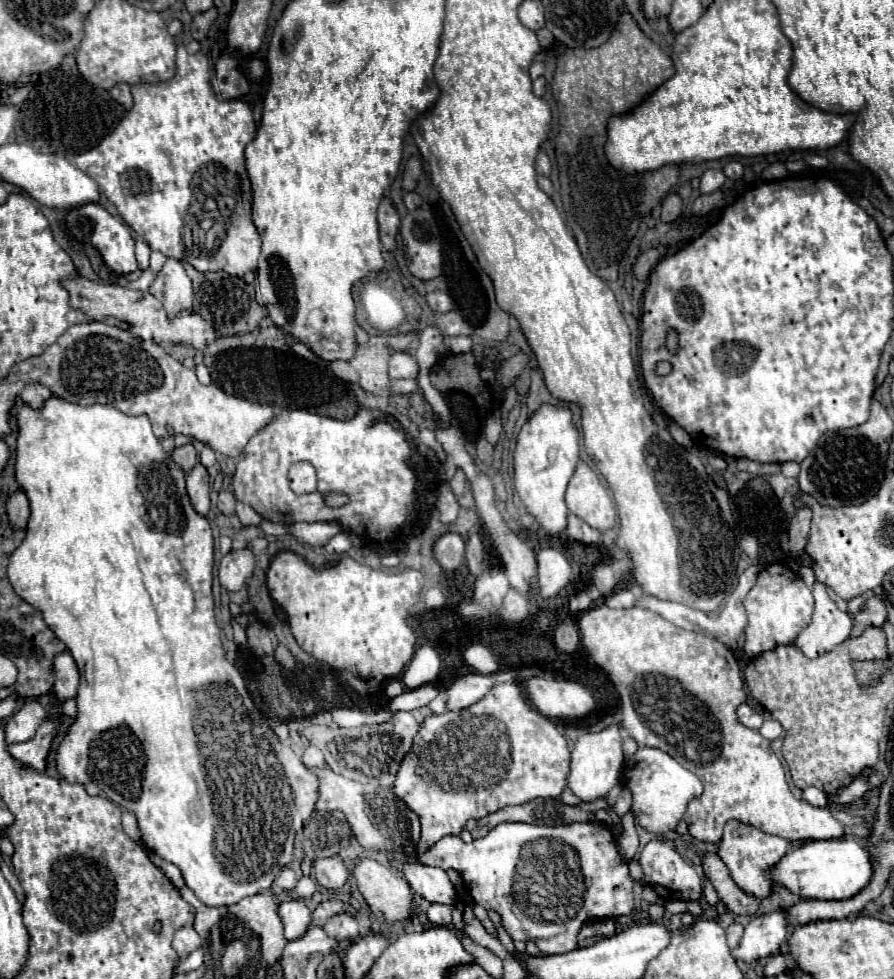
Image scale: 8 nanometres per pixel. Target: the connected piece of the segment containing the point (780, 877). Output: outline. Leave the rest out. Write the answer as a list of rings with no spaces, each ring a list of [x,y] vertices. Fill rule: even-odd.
[[[854,839],[808,841],[772,865],[768,877],[774,885],[782,885],[802,899],[848,899],[868,885],[872,863],[866,847],[858,845]]]

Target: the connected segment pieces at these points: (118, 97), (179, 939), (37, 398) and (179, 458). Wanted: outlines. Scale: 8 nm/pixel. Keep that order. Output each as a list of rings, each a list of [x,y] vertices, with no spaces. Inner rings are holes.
[[[122,83],[122,85],[114,85],[114,87],[112,87],[112,91],[110,91],[110,95],[112,95],[112,99],[114,99],[114,101],[118,101],[126,111],[130,111],[130,109],[132,109],[134,99],[132,99],[130,85],[126,85],[126,83]]]
[[[182,927],[176,931],[172,947],[176,949],[180,959],[186,959],[192,951],[196,951],[200,947],[200,937],[192,927]]]
[[[28,383],[20,395],[20,399],[24,403],[28,403],[30,407],[42,407],[42,403],[50,397],[48,387],[44,387],[42,383]]]
[[[188,441],[184,447],[178,447],[178,449],[172,451],[172,459],[174,459],[186,473],[188,473],[188,471],[194,467],[194,463],[198,461],[196,457],[198,457],[198,453],[196,453],[192,441]]]

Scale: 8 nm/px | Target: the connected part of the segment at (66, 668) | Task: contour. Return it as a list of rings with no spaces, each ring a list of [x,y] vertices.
[[[68,651],[56,655],[54,659],[54,693],[56,697],[60,697],[62,701],[68,699],[68,697],[74,697],[76,695],[76,689],[78,689],[78,681],[80,681],[80,673],[78,673],[78,667],[72,659],[72,655]]]

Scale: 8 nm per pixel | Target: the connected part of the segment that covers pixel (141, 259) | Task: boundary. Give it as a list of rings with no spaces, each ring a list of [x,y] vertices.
[[[136,239],[136,259],[138,259],[138,267],[140,271],[148,269],[148,259],[150,259],[150,247],[144,239]]]

